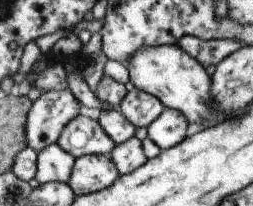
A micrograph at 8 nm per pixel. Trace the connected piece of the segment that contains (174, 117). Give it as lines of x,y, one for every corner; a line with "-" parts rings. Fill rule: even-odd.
164,108
146,128
147,137
162,151
180,143
190,132
191,125
179,111

